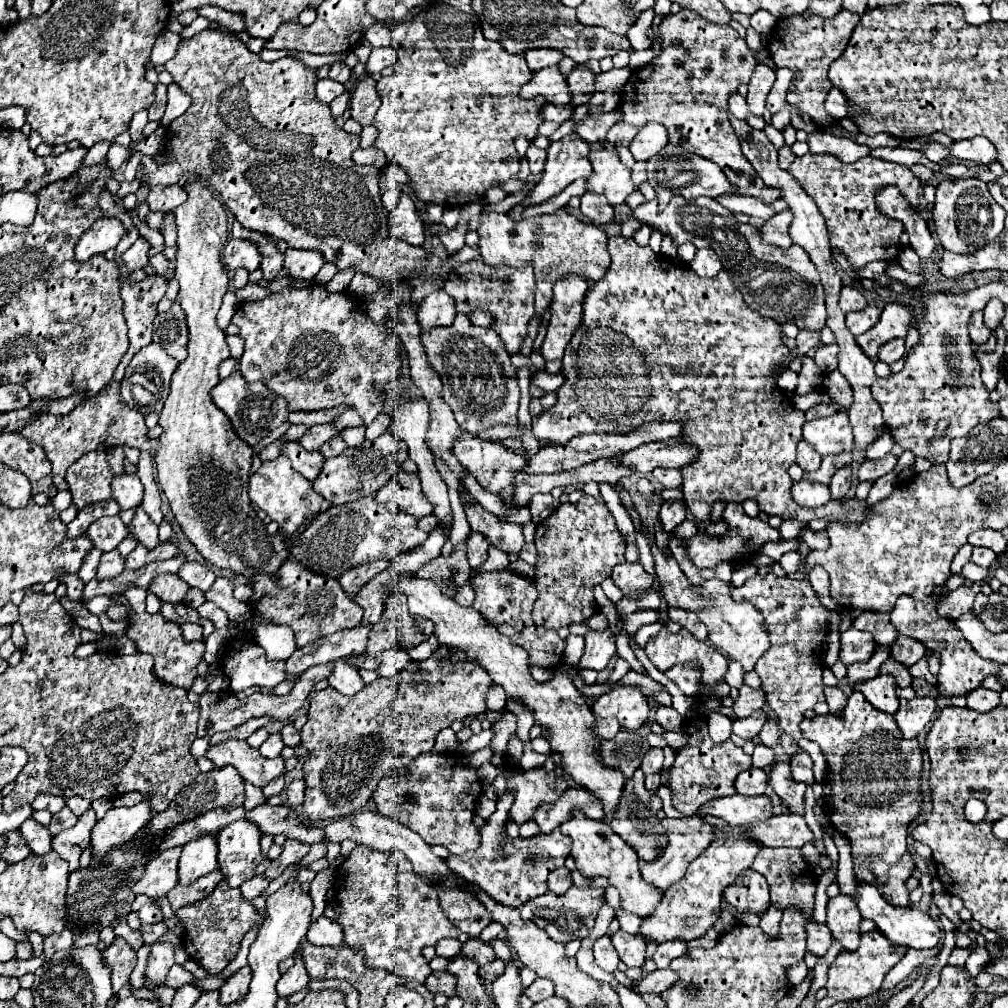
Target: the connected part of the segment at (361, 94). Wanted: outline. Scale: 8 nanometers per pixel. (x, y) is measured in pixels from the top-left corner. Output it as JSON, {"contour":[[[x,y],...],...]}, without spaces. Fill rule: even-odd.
{"contour":[[[364,77],[356,91],[352,93],[352,99],[350,99],[350,111],[352,111],[352,117],[362,125],[372,125],[374,123],[374,117],[376,117],[376,111],[380,107],[380,97],[376,93],[376,81],[372,77]]]}

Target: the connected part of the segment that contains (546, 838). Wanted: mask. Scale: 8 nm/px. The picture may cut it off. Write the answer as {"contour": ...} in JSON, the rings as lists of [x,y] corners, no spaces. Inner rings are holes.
{"contour":[[[506,789],[504,797],[500,797],[498,807],[494,811],[494,815],[486,821],[486,825],[480,829],[482,833],[482,843],[476,851],[464,853],[460,857],[449,857],[446,863],[449,869],[452,869],[456,875],[460,875],[466,881],[476,883],[476,887],[484,887],[484,891],[488,891],[496,901],[510,905],[510,907],[520,907],[524,905],[524,901],[536,897],[536,895],[544,895],[548,891],[546,879],[550,875],[550,871],[558,869],[564,865],[566,857],[570,855],[570,845],[572,841],[558,831],[552,831],[552,835],[536,835],[532,839],[506,839],[502,837],[504,833],[504,823],[508,819],[508,811],[514,803],[514,789]],[[498,849],[506,851],[506,857],[502,857],[498,853]]]}

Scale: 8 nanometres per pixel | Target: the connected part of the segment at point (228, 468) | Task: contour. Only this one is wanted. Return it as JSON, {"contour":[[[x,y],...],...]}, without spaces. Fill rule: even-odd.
{"contour":[[[192,181],[186,187],[188,199],[186,203],[174,209],[178,223],[178,253],[176,253],[176,279],[180,283],[178,303],[182,305],[188,319],[188,357],[176,367],[172,375],[170,395],[160,411],[160,427],[164,429],[160,435],[160,449],[156,451],[154,465],[158,481],[170,501],[170,509],[180,523],[188,541],[198,549],[198,553],[220,569],[230,569],[242,577],[254,575],[278,575],[278,569],[290,557],[288,543],[284,535],[268,535],[264,523],[250,509],[248,497],[248,471],[252,465],[252,447],[246,445],[232,429],[228,417],[212,403],[210,391],[220,381],[218,367],[224,359],[230,357],[230,349],[224,343],[224,331],[216,325],[216,313],[222,305],[222,297],[228,291],[228,271],[222,267],[220,251],[228,241],[228,217],[224,207],[214,199],[214,193],[200,181]]]}

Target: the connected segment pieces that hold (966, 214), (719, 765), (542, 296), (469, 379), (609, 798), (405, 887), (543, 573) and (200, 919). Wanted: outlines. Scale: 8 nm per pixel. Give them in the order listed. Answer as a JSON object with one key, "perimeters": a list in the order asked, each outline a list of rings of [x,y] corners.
{"perimeters":[[[[944,179],[936,185],[936,201],[932,209],[932,219],[936,225],[936,235],[946,251],[970,255],[984,247],[988,241],[996,239],[1004,229],[1006,211],[992,199],[986,183],[978,179]]],[[[694,719],[688,725],[688,747],[680,749],[670,769],[668,787],[672,789],[672,805],[682,815],[696,815],[702,803],[718,797],[734,795],[734,779],[740,771],[752,767],[752,757],[748,757],[732,741],[714,743],[708,735],[708,725],[704,719]]],[[[558,209],[552,215],[538,215],[522,221],[512,221],[508,215],[502,215],[502,213],[488,213],[488,215],[482,215],[480,219],[478,235],[480,235],[478,247],[484,263],[514,265],[514,267],[520,267],[524,263],[534,265],[534,277],[538,287],[536,315],[542,315],[542,317],[552,303],[552,287],[556,279],[568,273],[574,273],[586,279],[588,283],[596,283],[606,275],[610,267],[606,233],[596,225],[578,221],[576,217],[568,215],[564,209]]],[[[458,313],[452,327],[436,327],[436,331],[422,333],[422,343],[426,347],[428,361],[436,367],[444,383],[444,401],[454,411],[454,417],[462,431],[480,435],[492,425],[518,425],[518,405],[520,405],[520,387],[516,383],[516,369],[510,363],[510,355],[494,329],[474,327],[464,313]]],[[[402,575],[394,583],[386,585],[386,589],[394,591],[400,589],[408,597],[408,607],[414,617],[426,617],[434,621],[434,635],[440,643],[446,643],[452,649],[462,649],[470,659],[476,659],[480,667],[484,667],[492,681],[496,685],[502,685],[506,689],[506,695],[512,699],[524,701],[530,709],[534,709],[534,719],[538,725],[546,725],[550,729],[550,747],[560,751],[562,755],[562,767],[564,771],[582,787],[586,787],[592,795],[596,795],[604,803],[606,817],[612,817],[612,811],[616,811],[616,799],[620,799],[620,791],[624,787],[624,775],[620,771],[608,771],[606,767],[600,767],[600,753],[596,751],[596,743],[600,743],[600,737],[592,731],[594,715],[590,707],[586,705],[586,699],[580,695],[580,691],[574,687],[572,672],[578,670],[569,667],[566,673],[560,671],[554,673],[554,679],[548,683],[536,683],[530,675],[528,665],[528,653],[522,647],[516,647],[510,643],[510,639],[504,639],[496,629],[492,629],[472,607],[460,607],[450,597],[446,597],[436,583],[412,579],[412,575]]],[[[356,845],[346,861],[336,869],[338,905],[342,915],[336,919],[344,929],[344,943],[350,947],[362,947],[368,967],[384,967],[408,981],[426,981],[430,975],[428,961],[422,957],[426,945],[436,945],[444,937],[458,937],[458,929],[440,909],[438,893],[432,891],[426,881],[414,875],[406,855],[402,851],[376,851],[366,845]]],[[[582,495],[578,503],[556,507],[550,517],[536,527],[536,587],[538,599],[534,603],[534,623],[546,629],[560,629],[572,623],[584,623],[598,613],[592,589],[612,575],[614,565],[624,563],[626,539],[620,535],[612,513],[602,497]]],[[[222,881],[210,897],[180,907],[176,915],[184,923],[184,949],[194,961],[200,961],[210,975],[226,969],[226,965],[236,957],[242,937],[262,919],[254,905],[242,897],[240,889],[232,889],[226,881]]]]}

